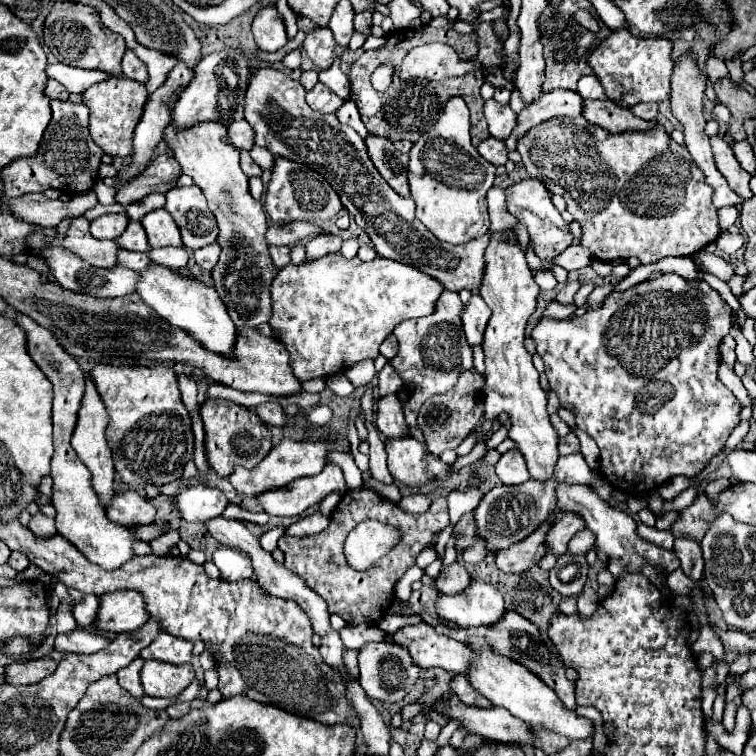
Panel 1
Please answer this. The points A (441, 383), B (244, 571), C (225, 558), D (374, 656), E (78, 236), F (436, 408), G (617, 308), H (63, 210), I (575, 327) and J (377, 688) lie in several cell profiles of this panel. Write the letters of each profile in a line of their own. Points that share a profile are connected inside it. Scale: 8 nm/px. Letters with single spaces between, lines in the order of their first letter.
A
B C
D J
E
F
G I
H

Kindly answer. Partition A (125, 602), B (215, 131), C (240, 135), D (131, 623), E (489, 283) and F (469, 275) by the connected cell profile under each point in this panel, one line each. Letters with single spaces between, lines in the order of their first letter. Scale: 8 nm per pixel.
A D
B
C
E
F

